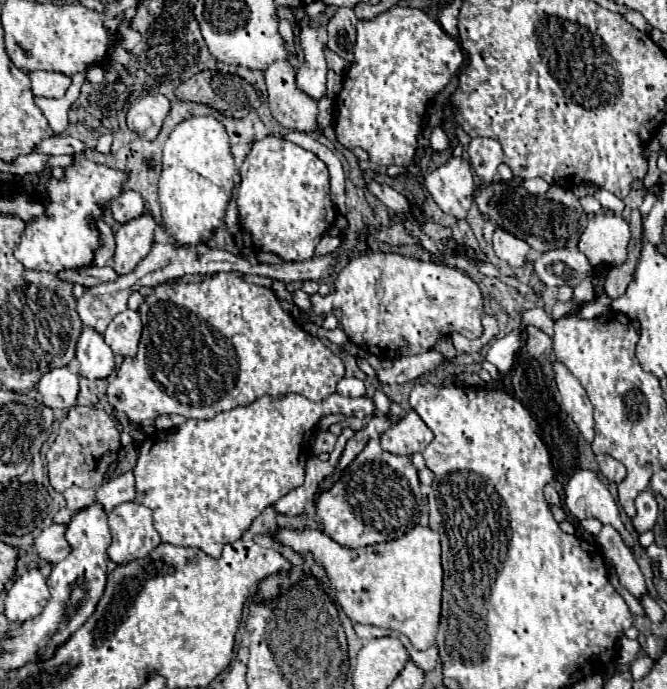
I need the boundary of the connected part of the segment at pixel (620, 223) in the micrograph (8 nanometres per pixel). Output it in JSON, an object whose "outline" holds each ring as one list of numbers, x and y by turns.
{"outline":[[598,213,588,219,578,249,592,265,622,265,622,261,626,261,628,239,630,229,620,215]]}

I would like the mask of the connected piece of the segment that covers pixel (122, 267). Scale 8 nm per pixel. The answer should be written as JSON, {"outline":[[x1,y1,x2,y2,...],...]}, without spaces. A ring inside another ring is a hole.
{"outline":[[144,211,140,217,124,223,116,231,116,253,114,253,114,269,118,275,130,273,148,253,154,243,154,217,150,211]]}

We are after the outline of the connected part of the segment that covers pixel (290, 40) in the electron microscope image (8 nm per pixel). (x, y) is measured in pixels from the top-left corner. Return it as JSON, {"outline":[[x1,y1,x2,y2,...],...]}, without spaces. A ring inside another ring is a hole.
{"outline":[[280,19,279,32,282,38,289,44,289,50,293,53,295,51,294,46,294,32,293,26,286,20]]}

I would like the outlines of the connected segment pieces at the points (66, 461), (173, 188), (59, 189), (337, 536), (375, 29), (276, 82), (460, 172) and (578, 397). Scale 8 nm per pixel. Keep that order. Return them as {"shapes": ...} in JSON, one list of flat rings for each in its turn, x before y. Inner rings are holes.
{"shapes":[[[72,407,60,423,56,441,46,453,50,485,60,493,70,487,98,487,104,481,108,467,118,459,120,449,120,431,106,411,94,407]],[[190,117,174,127,164,143,162,173,158,195,166,235,182,245,198,245,212,239,214,231,224,223,228,201,232,199,236,165,230,153,230,143,222,123,208,117]],[[76,155,76,159,76,165,64,169,64,181,50,179,44,201,46,213,28,221,28,227,22,233,22,241,14,251,14,257,26,269,58,273,62,269,84,267,92,263,94,251,100,247,98,231,90,227,90,219,98,217,102,213,102,205,108,205,110,197,116,197,122,191,124,173,118,173,106,165,96,165,82,155]],[[370,439,364,451,340,473,340,479,320,493,316,507,322,529,344,547,366,547,400,539,408,525,416,525,418,503,422,499,418,471,410,457,384,451,378,439]],[[392,7,386,13,374,17,374,21,358,21,356,29,358,39,354,47,354,63,344,75,344,87,336,97,336,137,348,149,362,147,370,155,370,161,376,165,408,167,414,163,426,105,450,83,456,69,460,69,460,65,464,63,464,53,458,41,450,39,450,35,446,35,442,27,420,9]],[[274,61,266,69,264,77,268,87,270,111,280,125,304,133,320,131,316,123,316,101,306,97,306,93,296,87,296,71,290,61]],[[450,157,444,165,426,175,424,185,446,215,466,217,472,205,474,183,470,163,464,157]],[[554,363,554,373,556,373,556,383,558,383,558,389,562,395,564,409,578,425,584,441,592,443,594,417,592,417,592,405,590,405,590,399,586,397,586,391,582,389,578,379,562,363]]]}

